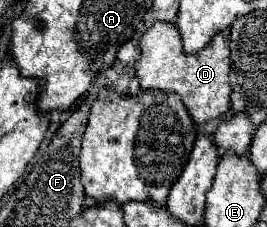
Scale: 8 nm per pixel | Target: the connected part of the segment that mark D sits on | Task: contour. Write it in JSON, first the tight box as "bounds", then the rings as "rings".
{"bounds":[136,22,230,124],"rings":[[[156,22],[140,38],[140,60],[136,62],[136,76],[142,90],[158,88],[164,92],[178,94],[192,118],[194,124],[206,124],[210,120],[222,118],[230,112],[230,50],[228,50],[230,30],[218,32],[208,48],[188,56],[182,52],[182,40],[174,24]]]}

